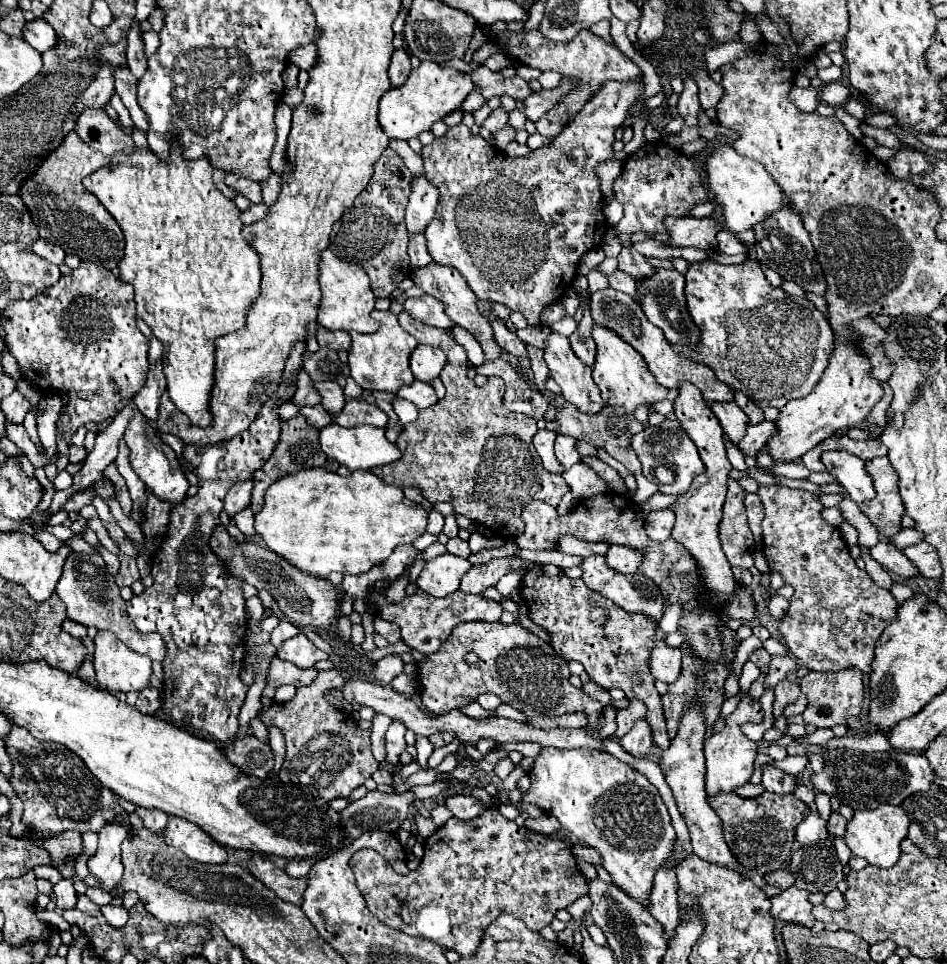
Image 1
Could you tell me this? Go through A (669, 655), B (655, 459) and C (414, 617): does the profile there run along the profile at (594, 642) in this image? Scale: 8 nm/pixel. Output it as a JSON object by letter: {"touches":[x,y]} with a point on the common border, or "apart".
{"A":{"touches":[649,662]},"B":"apart","C":{"touches":[468,593]}}

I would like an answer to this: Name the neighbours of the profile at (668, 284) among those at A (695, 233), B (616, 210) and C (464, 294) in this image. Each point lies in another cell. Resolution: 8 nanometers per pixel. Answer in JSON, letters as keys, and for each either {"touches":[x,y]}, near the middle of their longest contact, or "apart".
{"A":"apart","B":"apart","C":"apart"}

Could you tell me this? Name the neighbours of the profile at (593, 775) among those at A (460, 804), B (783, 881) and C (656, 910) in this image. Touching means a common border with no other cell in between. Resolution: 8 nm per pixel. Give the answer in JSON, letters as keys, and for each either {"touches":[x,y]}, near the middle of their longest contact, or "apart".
{"A":"apart","B":"apart","C":{"touches":[653,880]}}

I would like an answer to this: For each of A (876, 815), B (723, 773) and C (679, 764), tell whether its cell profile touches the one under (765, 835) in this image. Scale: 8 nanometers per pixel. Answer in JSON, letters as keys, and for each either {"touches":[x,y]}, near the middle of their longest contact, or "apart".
{"A":"apart","B":{"touches":[720,792]},"C":{"touches":[722,832]}}

